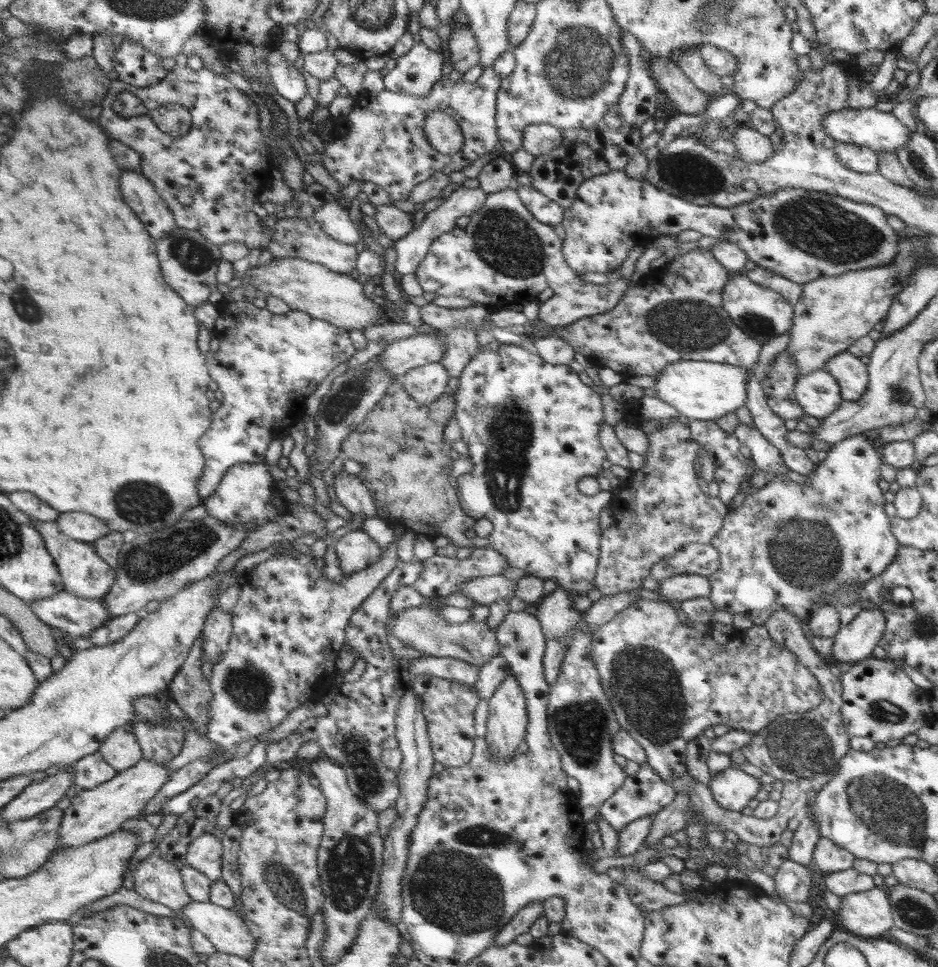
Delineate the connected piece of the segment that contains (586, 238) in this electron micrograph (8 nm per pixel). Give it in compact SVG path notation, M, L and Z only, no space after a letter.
M611 170L583 180L563 218L563 256L569 268L579 274L613 274L633 246L649 248L659 236L677 236L687 228L697 230L703 238L713 236L737 244L757 268L765 268L799 286L817 278L891 266L899 246L899 238L885 222L887 214L883 210L835 194L781 188L759 198L751 196L731 208L699 206L669 196L645 180L631 180L625 170Z

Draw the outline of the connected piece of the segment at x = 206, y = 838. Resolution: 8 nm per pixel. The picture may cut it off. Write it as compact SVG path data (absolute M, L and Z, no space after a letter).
M213 834L199 836L191 848L189 848L189 864L207 876L211 876L215 882L223 880L225 874L225 844Z

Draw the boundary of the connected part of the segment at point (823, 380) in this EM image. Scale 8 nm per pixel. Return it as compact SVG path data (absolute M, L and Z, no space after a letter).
M815 370L805 376L797 376L793 392L797 404L805 410L807 416L823 420L843 402L839 382L827 370Z

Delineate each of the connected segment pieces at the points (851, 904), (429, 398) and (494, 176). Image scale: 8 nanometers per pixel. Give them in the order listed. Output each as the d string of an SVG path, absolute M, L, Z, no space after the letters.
M875 886L865 892L843 896L837 920L847 932L869 940L885 938L895 926L887 890Z
M429 362L419 368L411 368L405 376L399 378L399 384L421 404L437 402L445 392L451 380L449 370L441 362Z
M507 156L503 158L495 158L489 160L483 170L479 172L479 182L481 182L481 190L485 194L495 194L495 192L503 192L503 190L513 190L513 182L515 182L515 174L519 170L511 164L511 160Z

